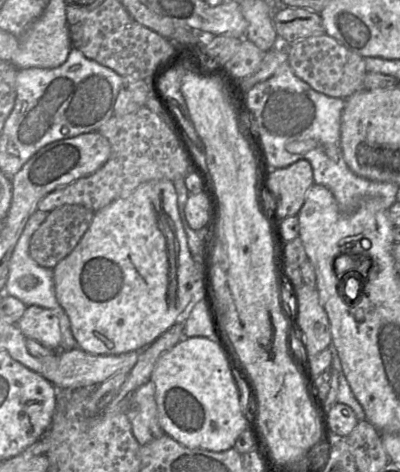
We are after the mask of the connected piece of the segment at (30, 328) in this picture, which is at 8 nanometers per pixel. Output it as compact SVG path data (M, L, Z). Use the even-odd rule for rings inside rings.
M28 306L17 326L26 338L31 338L43 346L60 350L61 329L58 317L50 309Z

